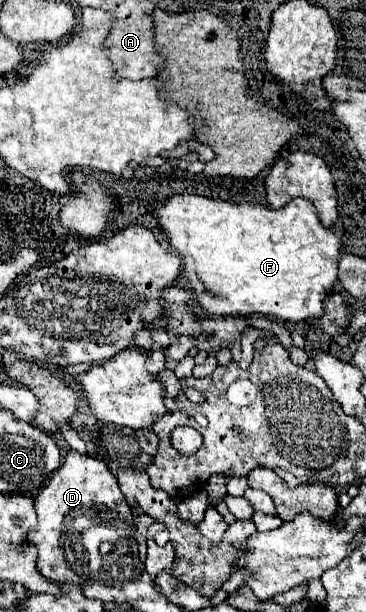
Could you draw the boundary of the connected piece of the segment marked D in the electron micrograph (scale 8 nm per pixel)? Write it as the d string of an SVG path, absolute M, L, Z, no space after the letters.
M70 450L64 464L52 474L46 488L34 498L34 510L38 516L38 526L30 530L28 542L32 542L38 550L36 568L40 574L56 584L74 582L76 586L84 588L90 568L86 564L88 556L82 556L76 550L80 544L82 534L76 530L78 518L90 518L96 514L92 510L130 510L124 494L118 488L116 476L108 470L108 466L94 456L82 456L76 450Z

